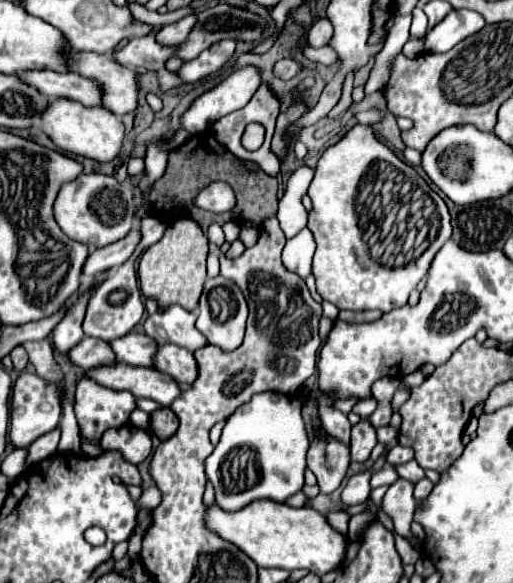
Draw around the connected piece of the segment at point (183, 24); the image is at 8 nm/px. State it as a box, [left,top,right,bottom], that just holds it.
[156,16,196,46]

